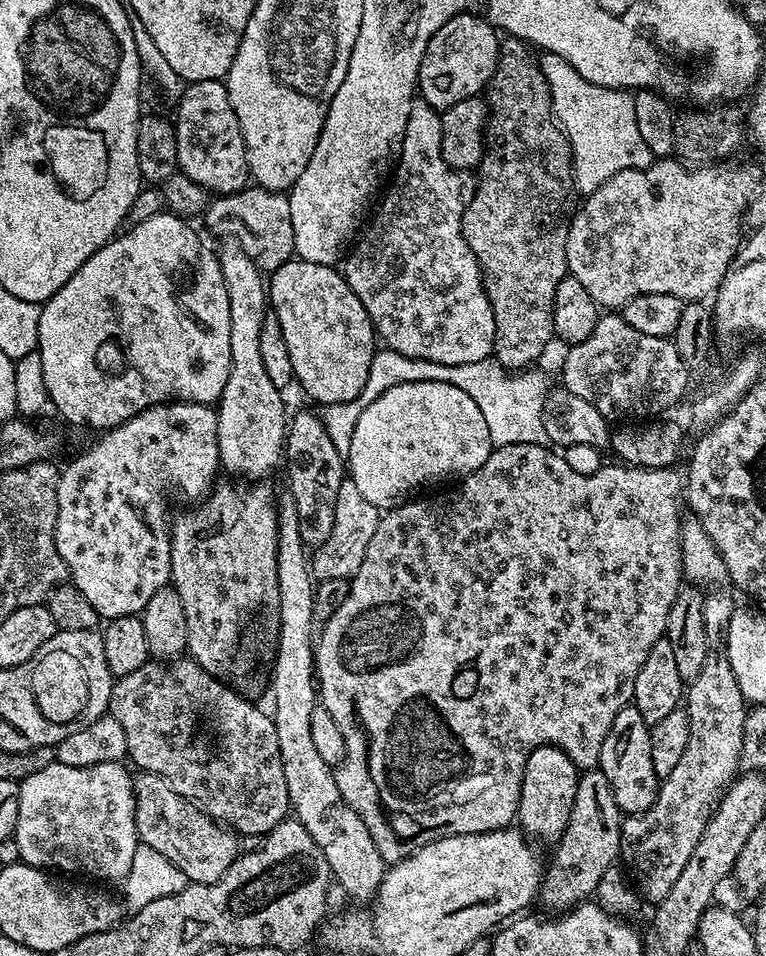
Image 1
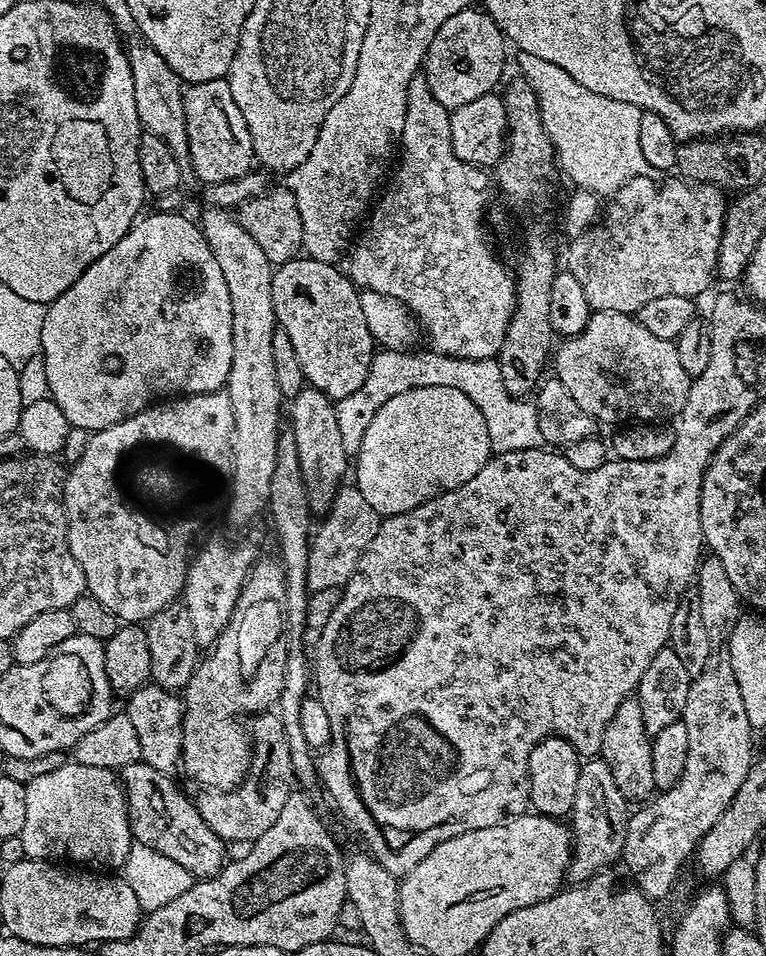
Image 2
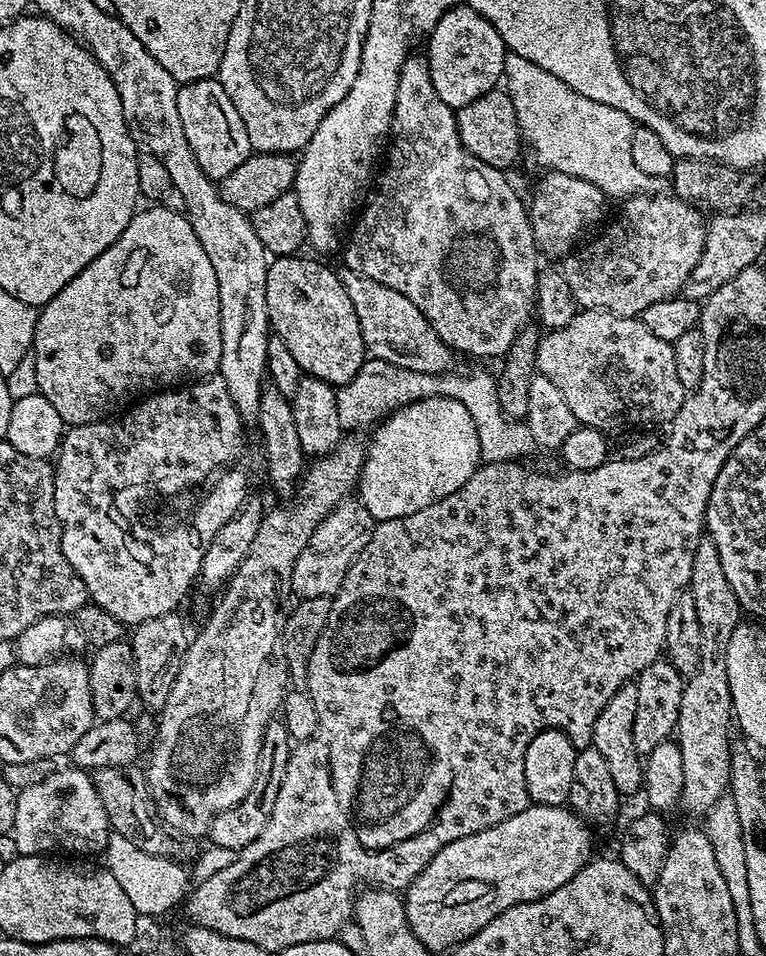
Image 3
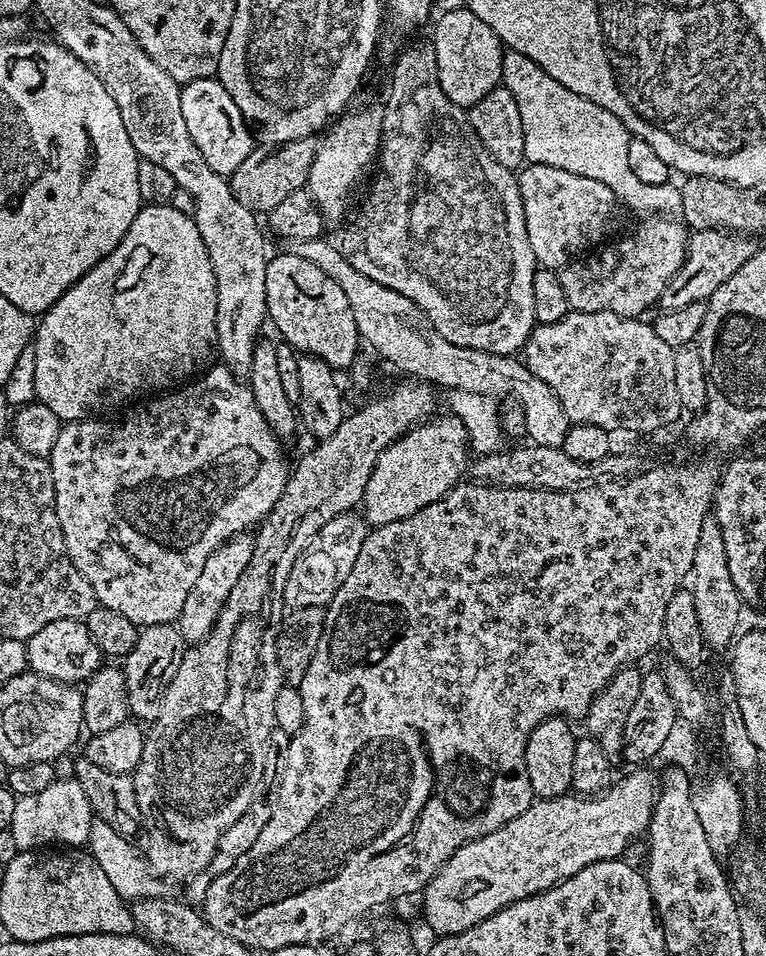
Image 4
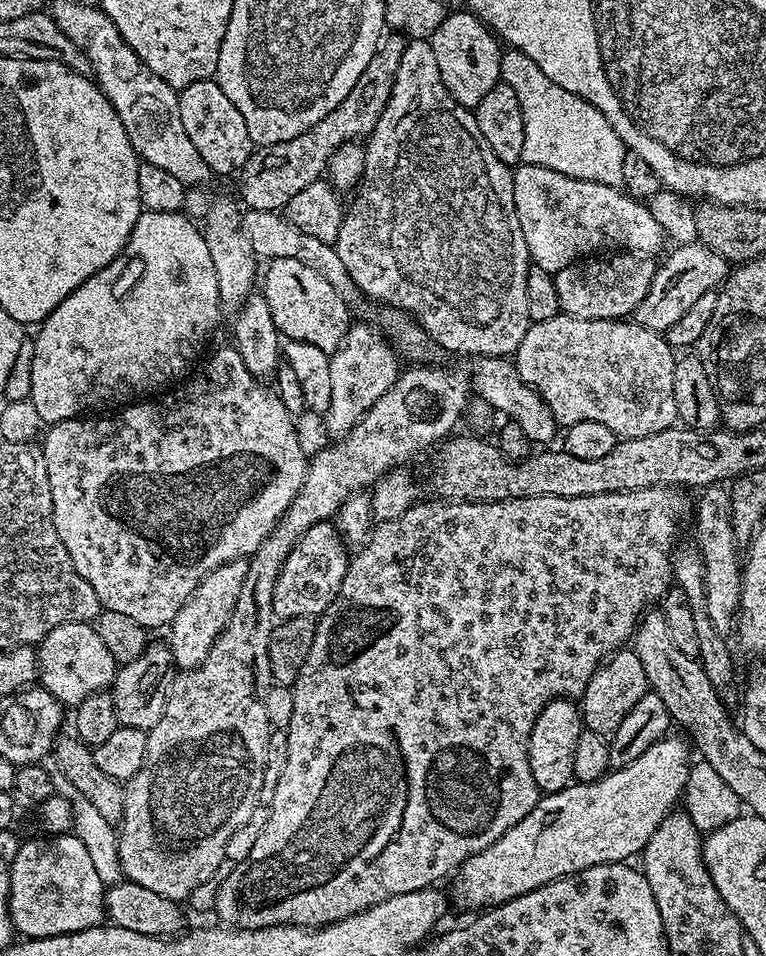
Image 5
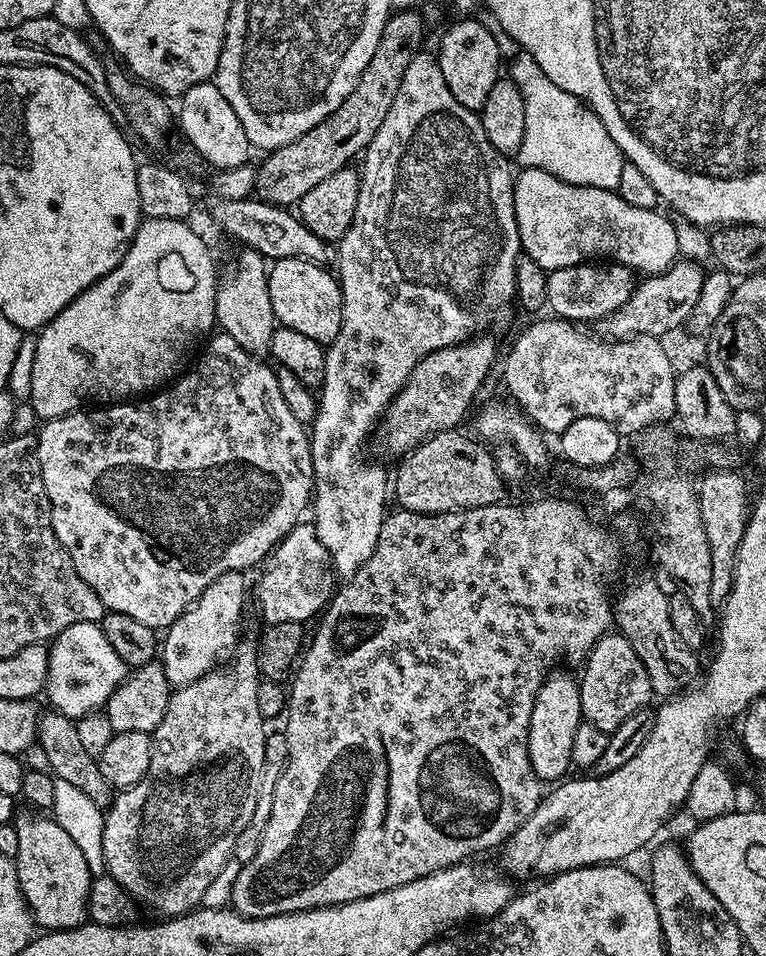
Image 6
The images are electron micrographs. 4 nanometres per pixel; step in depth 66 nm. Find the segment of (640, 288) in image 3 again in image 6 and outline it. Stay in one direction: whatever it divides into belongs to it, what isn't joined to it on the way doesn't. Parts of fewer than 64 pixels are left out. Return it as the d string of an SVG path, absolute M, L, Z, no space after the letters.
M585 262L575 264L569 268L562 270L554 270L548 273L548 281L546 282L546 296L548 298L547 307L552 308L551 315L562 320L571 320L573 322L584 322L580 320L596 320L603 321L614 310L618 310L632 296L632 292L636 289L638 280L631 268L627 268L624 264L615 262Z

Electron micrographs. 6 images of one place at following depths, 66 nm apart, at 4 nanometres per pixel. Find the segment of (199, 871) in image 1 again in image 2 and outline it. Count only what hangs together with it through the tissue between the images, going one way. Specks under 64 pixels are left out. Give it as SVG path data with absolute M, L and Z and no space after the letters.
M137 762L119 769L118 776L122 781L122 791L128 809L128 825L135 843L150 846L154 850L158 850L158 854L166 854L166 858L174 858L174 862L178 862L178 866L182 866L182 870L186 870L194 878L215 876L224 867L226 863L226 857L224 857L225 841L220 840L218 834L214 834L214 830L210 830L210 826L206 826L206 822L200 817L195 803L191 799L187 800L172 785L171 779L173 777L171 775L160 772L149 764Z

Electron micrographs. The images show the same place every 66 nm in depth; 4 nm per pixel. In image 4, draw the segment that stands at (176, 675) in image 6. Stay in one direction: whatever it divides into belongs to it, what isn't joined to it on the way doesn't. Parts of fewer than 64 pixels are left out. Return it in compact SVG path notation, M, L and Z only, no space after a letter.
M251 531L240 532L226 540L210 558L206 558L206 566L202 566L202 574L198 582L194 582L194 590L186 594L186 602L182 602L182 610L178 617L178 627L189 645L199 644L210 634L218 614L222 614L222 606L226 606L226 598L230 598L230 590L242 578L242 570L250 566L250 554L254 554L255 535Z

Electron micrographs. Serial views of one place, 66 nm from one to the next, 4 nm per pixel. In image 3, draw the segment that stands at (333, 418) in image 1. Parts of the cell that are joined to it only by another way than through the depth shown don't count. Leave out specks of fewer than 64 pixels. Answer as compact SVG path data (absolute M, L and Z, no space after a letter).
M365 359L358 374L354 374L350 382L336 388L340 427L345 433L356 434L361 431L359 428L371 429L391 416L396 409L413 404L415 400L424 400L428 396L445 396L462 402L462 406L470 410L470 418L474 418L474 426L478 430L481 461L490 464L516 462L521 459L519 456L524 456L537 447L527 423L509 420L504 415L496 393L497 381L493 377L491 380L484 372L456 371L422 374L406 370L402 366L394 366L385 360Z

